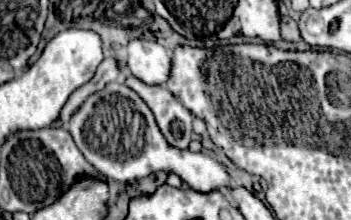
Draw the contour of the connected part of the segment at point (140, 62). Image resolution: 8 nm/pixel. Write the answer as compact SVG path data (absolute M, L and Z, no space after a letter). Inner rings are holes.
M132 39L128 43L128 69L134 77L148 85L158 85L168 79L170 73L170 53L160 43Z

